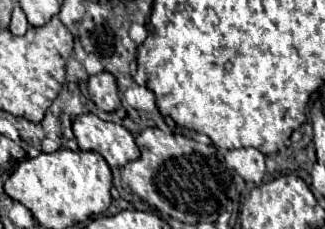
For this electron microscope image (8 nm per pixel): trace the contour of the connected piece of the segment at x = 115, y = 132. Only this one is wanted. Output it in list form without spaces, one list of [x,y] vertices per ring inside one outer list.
[[[91,113],[79,115],[73,121],[73,133],[81,151],[101,153],[109,167],[123,167],[141,155],[133,135],[125,127]]]

